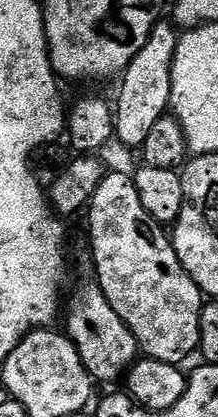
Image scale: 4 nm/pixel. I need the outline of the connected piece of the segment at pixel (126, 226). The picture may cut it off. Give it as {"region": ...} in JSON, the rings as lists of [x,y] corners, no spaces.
{"region":[[[107,173],[88,205],[94,270],[108,304],[134,333],[141,353],[157,361],[182,364],[200,346],[202,289],[184,272],[173,241],[140,204],[133,177]]]}

